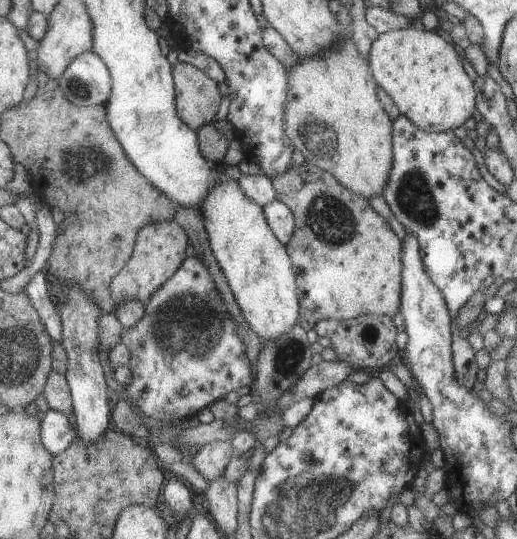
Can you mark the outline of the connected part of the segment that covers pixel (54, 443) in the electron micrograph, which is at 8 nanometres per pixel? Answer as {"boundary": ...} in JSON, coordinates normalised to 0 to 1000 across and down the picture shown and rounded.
{"boundary":[[[95,759],[81,777],[81,816],[103,844],[130,837],[149,814],[149,794],[137,788],[128,766]]]}

